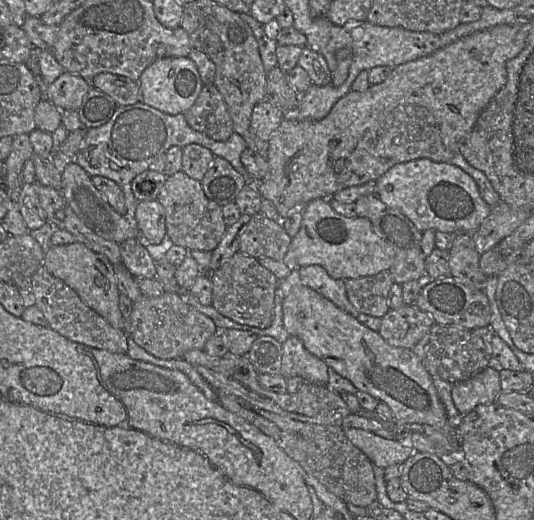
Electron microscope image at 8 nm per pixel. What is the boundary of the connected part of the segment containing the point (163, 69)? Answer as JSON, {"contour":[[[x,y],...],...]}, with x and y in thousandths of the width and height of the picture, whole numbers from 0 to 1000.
{"contour":[[[315,110],[288,117],[258,152],[262,196],[318,221],[346,217],[365,198],[382,160],[367,123],[352,110]]]}

